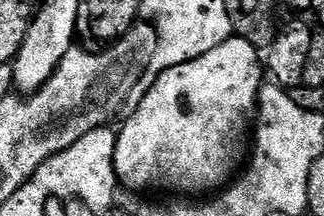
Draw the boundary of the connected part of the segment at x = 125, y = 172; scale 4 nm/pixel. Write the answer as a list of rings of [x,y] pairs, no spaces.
[[[232,37],[217,45],[217,49],[209,49],[201,57],[193,61],[185,61],[181,65],[173,65],[168,71],[162,71],[160,75],[154,76],[151,88],[143,95],[139,108],[127,119],[123,128],[119,127],[116,141],[115,171],[118,182],[124,187],[132,187],[135,191],[147,191],[150,187],[156,187],[159,191],[176,191],[179,197],[203,197],[208,193],[218,192],[226,188],[236,178],[237,172],[244,166],[249,155],[249,132],[253,127],[253,116],[257,110],[259,101],[259,89],[265,82],[265,71],[261,66],[260,52],[249,41],[238,37]]]

